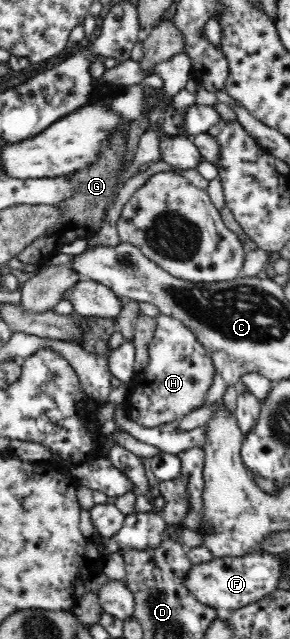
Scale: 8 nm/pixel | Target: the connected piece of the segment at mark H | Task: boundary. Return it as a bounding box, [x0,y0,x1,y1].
[123,313,215,428]

